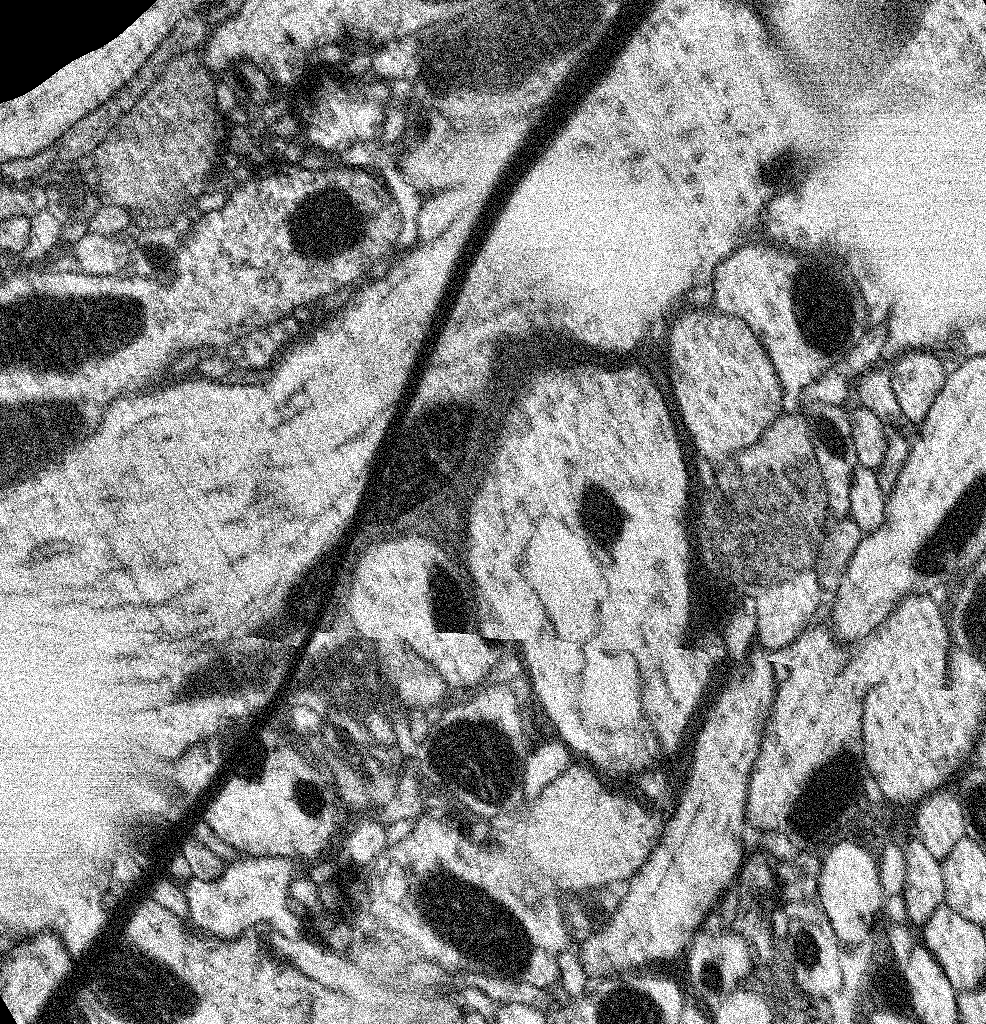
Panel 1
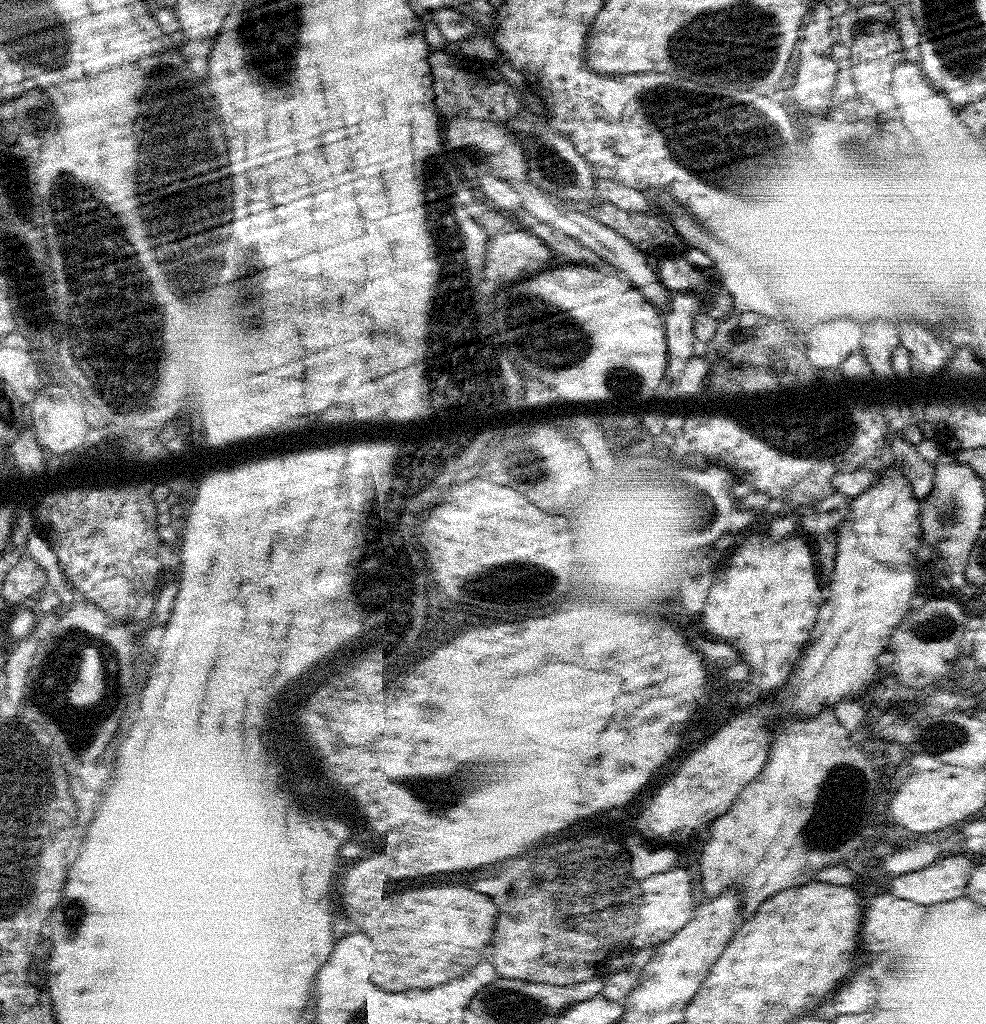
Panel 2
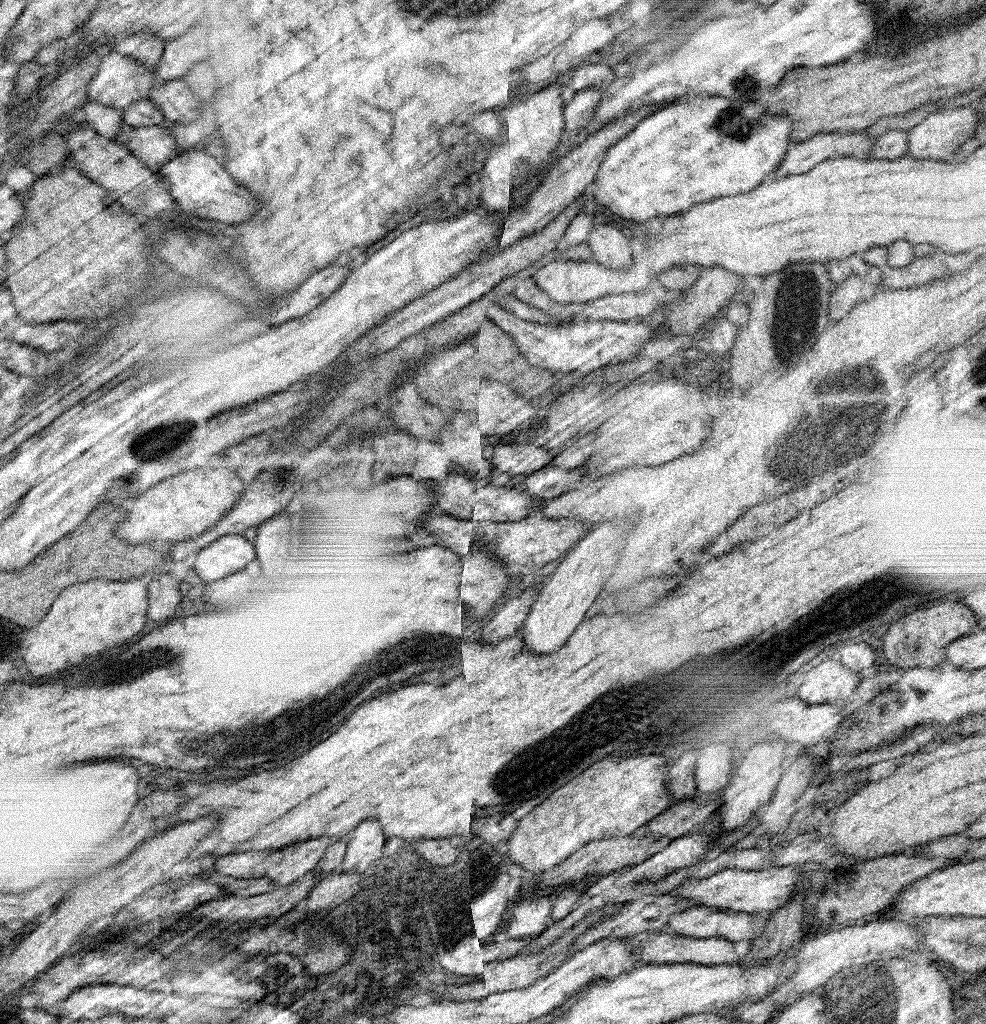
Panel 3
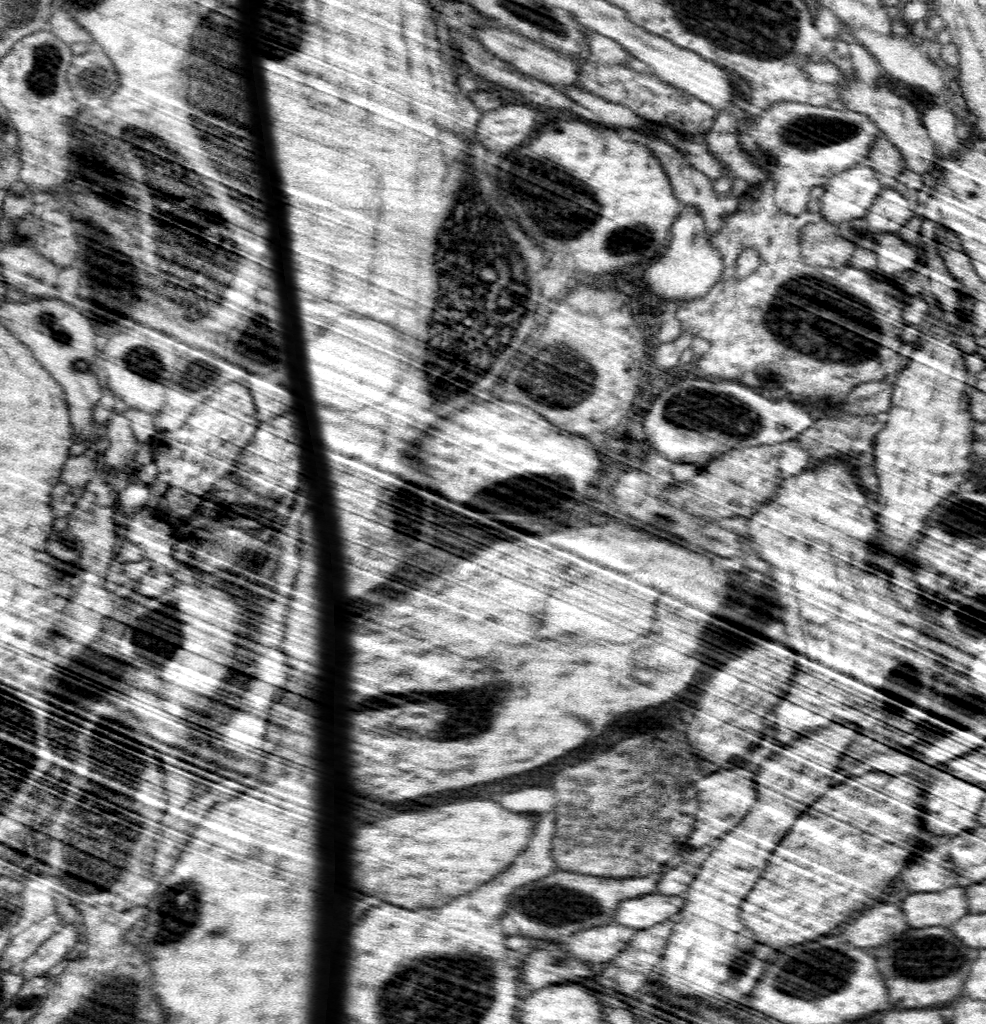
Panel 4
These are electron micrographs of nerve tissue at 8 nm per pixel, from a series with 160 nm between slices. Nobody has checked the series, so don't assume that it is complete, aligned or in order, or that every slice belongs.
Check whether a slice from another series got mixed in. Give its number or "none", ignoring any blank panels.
3

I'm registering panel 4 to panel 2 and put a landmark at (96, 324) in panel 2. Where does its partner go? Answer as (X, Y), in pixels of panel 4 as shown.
(165, 263)

